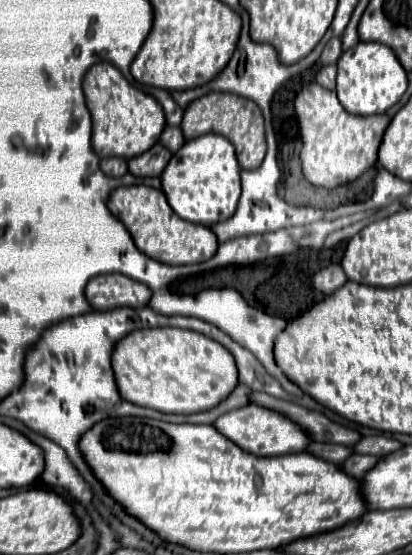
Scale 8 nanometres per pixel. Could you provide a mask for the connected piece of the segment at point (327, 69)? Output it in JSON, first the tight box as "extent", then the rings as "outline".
{"extent":[316,65,336,90],"outline":[[[336,65],[323,66],[322,69],[320,69],[320,73],[318,73],[318,77],[316,77],[316,81],[318,81],[322,87],[334,90],[334,87],[336,87],[336,76]]]}

